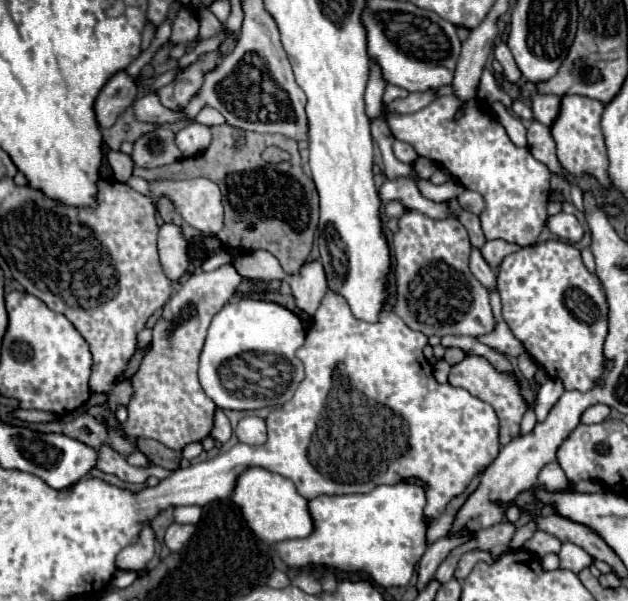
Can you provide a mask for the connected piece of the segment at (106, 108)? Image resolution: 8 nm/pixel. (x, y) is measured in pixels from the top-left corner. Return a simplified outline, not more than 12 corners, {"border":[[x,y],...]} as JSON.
{"border":[[115,73],[95,99],[99,127],[135,101],[137,83]]}

